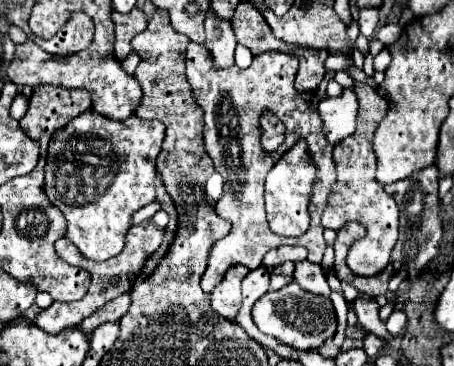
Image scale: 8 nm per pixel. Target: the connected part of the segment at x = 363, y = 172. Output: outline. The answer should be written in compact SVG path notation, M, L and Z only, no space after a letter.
M356 83L354 91L360 103L358 123L356 123L356 131L350 137L346 137L340 145L334 147L334 163L338 169L338 177L336 177L336 185L330 189L330 195L328 195L328 203L322 215L322 227L340 229L344 227L346 221L352 221L352 219L366 225L368 229L366 237L354 243L350 249L348 257L354 261L348 261L348 267L356 275L370 277L370 275L378 275L390 261L392 247L396 245L396 239L398 239L398 205L390 195L386 195L384 187L378 185L374 179L376 155L372 153L372 133L376 131L376 125L384 119L388 111L388 103L384 97L376 93L374 87L366 83Z

